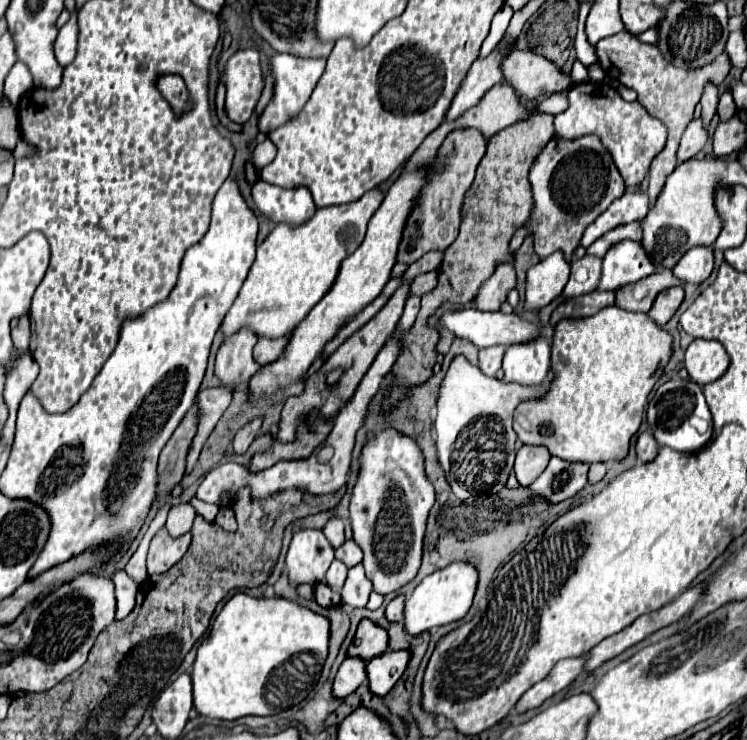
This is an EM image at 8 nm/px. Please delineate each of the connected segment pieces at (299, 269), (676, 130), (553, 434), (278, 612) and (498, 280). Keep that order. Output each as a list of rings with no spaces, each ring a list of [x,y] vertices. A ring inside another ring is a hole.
[[[372,189],[348,205],[318,209],[302,227],[276,227],[262,245],[258,245],[256,261],[220,325],[224,341],[240,329],[250,329],[266,339],[286,337],[332,287],[340,261],[362,243],[366,225],[382,199],[384,195]]]
[[[620,31],[616,35],[610,35],[610,37],[604,37],[602,41],[598,41],[596,53],[598,53],[598,61],[600,61],[602,69],[612,73],[614,77],[618,77],[618,81],[622,85],[634,89],[638,93],[638,103],[642,103],[646,107],[646,111],[652,117],[660,119],[668,129],[666,147],[654,157],[654,161],[650,165],[650,173],[648,173],[648,181],[650,181],[648,195],[654,205],[654,199],[658,197],[658,191],[662,189],[662,179],[666,179],[666,175],[670,175],[670,171],[674,171],[674,167],[678,165],[678,159],[676,159],[678,143],[680,143],[682,131],[694,117],[694,107],[700,101],[702,87],[708,81],[712,81],[716,85],[720,85],[724,81],[724,77],[730,71],[728,55],[726,53],[720,55],[714,63],[710,63],[698,71],[682,71],[682,69],[670,67],[670,63],[666,63],[666,59],[662,57],[662,53],[658,51],[656,45],[642,43],[642,41],[638,41],[636,35],[630,35],[628,31]]]
[[[608,305],[602,311],[598,311],[592,317],[582,317],[582,319],[572,319],[566,317],[562,321],[558,321],[558,325],[554,327],[554,337],[552,337],[552,373],[554,379],[548,383],[546,393],[538,399],[528,399],[522,401],[516,411],[514,411],[514,431],[518,435],[518,439],[526,445],[546,445],[548,451],[552,455],[558,455],[562,459],[568,461],[586,461],[586,463],[596,463],[596,461],[610,461],[610,459],[622,459],[628,453],[628,445],[630,445],[630,437],[638,431],[640,423],[642,423],[642,411],[644,411],[644,403],[646,397],[650,395],[654,383],[658,381],[658,377],[662,375],[668,359],[672,353],[672,335],[668,335],[662,327],[658,327],[646,313],[634,313],[634,311],[624,311],[616,305]]]
[[[234,593],[212,623],[208,637],[200,643],[192,669],[194,707],[202,715],[234,721],[244,715],[274,715],[302,703],[316,687],[330,645],[330,619],[290,601],[286,597],[252,597]]]
[[[502,263],[496,267],[494,275],[482,285],[482,291],[476,295],[478,309],[500,309],[500,303],[506,301],[506,291],[516,285],[516,269],[512,263]]]

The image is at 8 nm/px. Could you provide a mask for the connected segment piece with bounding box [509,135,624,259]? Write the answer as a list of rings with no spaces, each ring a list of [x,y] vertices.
[[[584,135],[574,141],[550,139],[546,149],[538,155],[530,171],[530,183],[534,197],[534,211],[528,223],[514,235],[509,249],[516,252],[522,245],[526,233],[534,233],[536,253],[540,259],[552,251],[562,249],[570,259],[574,249],[580,245],[584,229],[602,213],[606,207],[624,193],[624,181],[616,169],[610,153],[596,135]]]

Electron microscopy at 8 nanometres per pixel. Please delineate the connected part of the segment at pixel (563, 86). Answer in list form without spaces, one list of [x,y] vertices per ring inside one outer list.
[[[512,49],[502,61],[502,73],[504,83],[508,83],[518,97],[526,99],[566,91],[572,85],[570,75],[564,75],[552,61],[532,51]]]

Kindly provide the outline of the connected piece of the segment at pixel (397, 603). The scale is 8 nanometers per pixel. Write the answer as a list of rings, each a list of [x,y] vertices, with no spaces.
[[[396,595],[388,605],[386,605],[386,617],[390,621],[404,621],[404,603],[406,597],[404,595]]]

